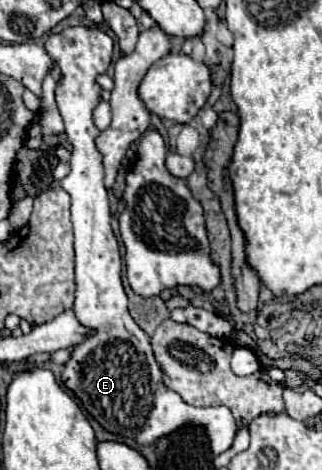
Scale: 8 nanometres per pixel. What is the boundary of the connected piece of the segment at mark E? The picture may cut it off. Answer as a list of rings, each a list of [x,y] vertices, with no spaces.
[[[74,26],[66,28],[60,34],[52,34],[46,40],[46,52],[50,58],[60,66],[62,80],[56,86],[56,104],[66,124],[66,134],[74,146],[72,150],[72,170],[62,180],[52,180],[50,188],[62,188],[72,196],[72,224],[74,224],[74,248],[76,248],[76,300],[74,300],[74,314],[78,322],[90,330],[90,334],[76,346],[72,346],[70,360],[64,364],[62,382],[66,388],[70,388],[86,408],[86,412],[108,432],[118,434],[122,438],[132,438],[140,446],[150,446],[158,438],[168,436],[176,432],[178,428],[186,426],[200,426],[206,430],[210,440],[212,454],[226,452],[236,434],[236,422],[232,418],[232,412],[226,406],[218,408],[196,408],[186,404],[176,392],[164,386],[162,382],[162,370],[154,360],[150,336],[132,320],[128,312],[128,296],[124,292],[120,272],[122,272],[122,258],[118,252],[116,236],[110,228],[110,202],[108,192],[102,184],[102,156],[96,150],[94,138],[98,136],[98,128],[92,122],[92,110],[100,102],[100,86],[96,84],[96,76],[104,74],[112,60],[114,40],[98,26],[86,28],[86,26]]]

